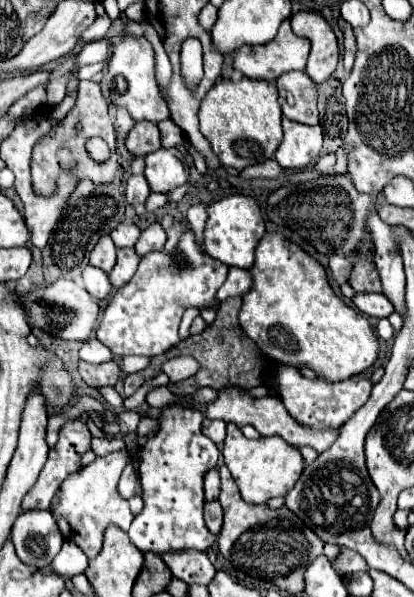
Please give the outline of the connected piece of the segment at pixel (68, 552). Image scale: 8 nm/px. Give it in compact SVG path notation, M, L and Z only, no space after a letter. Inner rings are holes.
M65 541L61 551L55 555L55 559L53 559L53 563L49 567L51 567L51 571L55 575L59 575L63 579L71 579L75 575L85 573L87 563L89 561L87 561L85 553L81 551L81 547L71 543L71 541Z

